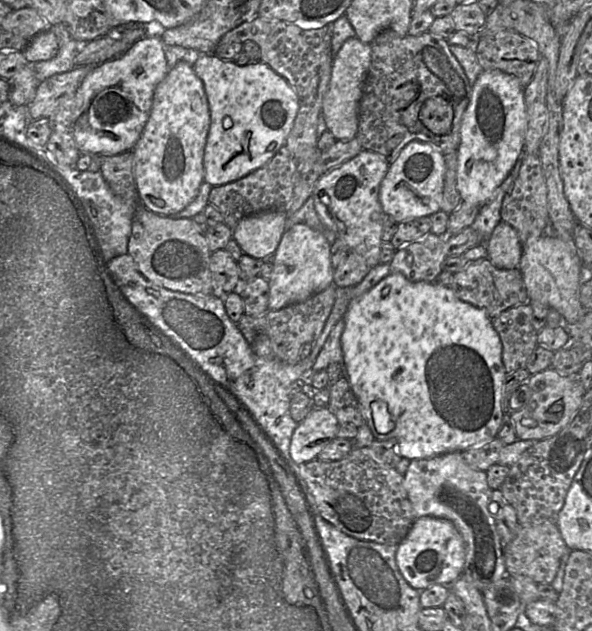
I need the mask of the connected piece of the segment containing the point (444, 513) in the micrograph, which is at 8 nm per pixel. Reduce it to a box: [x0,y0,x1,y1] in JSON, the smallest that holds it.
[403,452,508,592]

